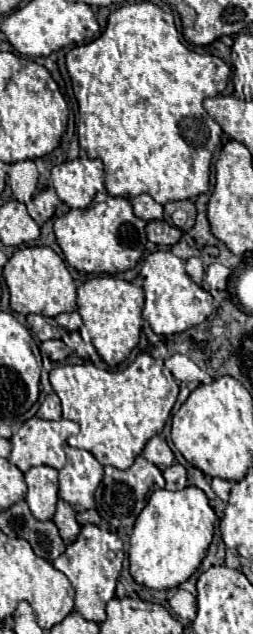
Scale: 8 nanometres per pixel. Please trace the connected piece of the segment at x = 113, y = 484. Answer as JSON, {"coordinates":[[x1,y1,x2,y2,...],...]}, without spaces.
{"coordinates":[[137,456,135,464,129,470,119,470,115,466,105,466,105,476,95,492,95,504,97,504,97,512,101,514,101,518,105,522,109,522,111,530,119,530,123,528,125,534,131,534,133,524,137,520,137,516,141,514,141,510,147,506,147,496,151,494,153,488,163,488,165,480,161,470,151,464,149,460,145,460,145,456]]}

